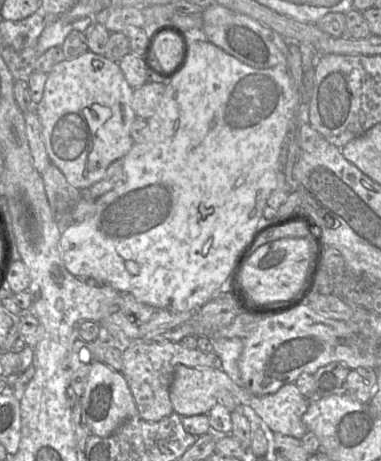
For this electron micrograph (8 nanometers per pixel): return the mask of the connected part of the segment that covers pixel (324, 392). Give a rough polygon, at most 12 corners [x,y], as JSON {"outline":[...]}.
{"outline":[[339,362],[320,367],[314,391],[321,398],[347,393],[350,369]]}

